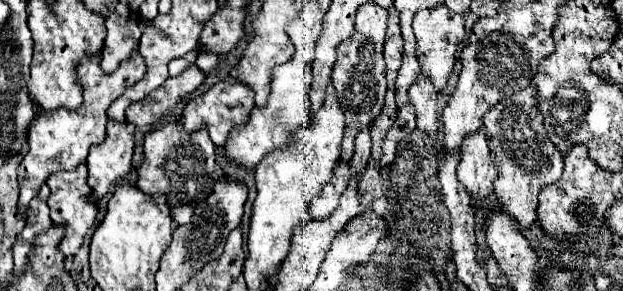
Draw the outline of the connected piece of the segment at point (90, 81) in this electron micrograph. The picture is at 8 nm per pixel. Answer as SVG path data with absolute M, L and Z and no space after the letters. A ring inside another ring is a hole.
M133 51L131 59L121 63L121 67L113 75L105 75L99 67L99 59L91 59L89 63L81 63L81 85L85 87L81 111L37 113L35 123L29 125L29 151L19 165L19 187L21 187L21 195L19 195L21 209L19 211L21 215L27 213L29 201L37 197L39 187L49 179L49 175L57 171L65 171L65 169L77 169L85 161L89 147L104 141L107 125L105 111L117 97L125 93L127 87L137 83L141 75L145 75L145 63L137 55L137 51ZM49 121L67 121L67 123L49 123Z

